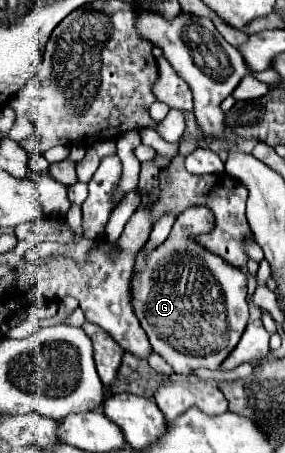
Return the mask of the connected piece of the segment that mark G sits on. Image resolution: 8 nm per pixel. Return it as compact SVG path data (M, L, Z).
M204 206L186 208L174 222L170 236L144 256L144 250L136 254L136 264L130 282L132 310L140 320L140 326L148 334L148 340L164 360L174 368L176 374L190 374L196 368L218 370L224 358L236 348L246 324L248 324L248 302L246 302L246 274L240 268L232 268L220 256L214 256L194 244L194 236L206 234L214 228L214 214Z

